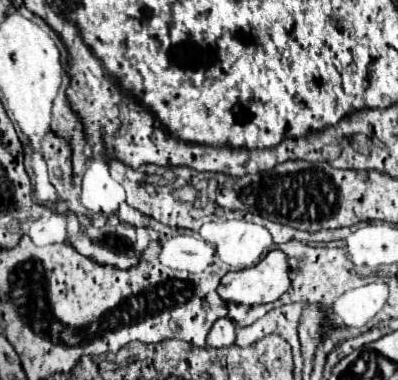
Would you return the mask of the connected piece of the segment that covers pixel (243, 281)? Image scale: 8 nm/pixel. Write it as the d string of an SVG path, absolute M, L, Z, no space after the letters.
M274 249L254 267L248 267L248 269L242 269L242 271L234 271L234 273L226 273L222 277L222 281L220 281L218 295L226 305L234 303L234 305L256 307L256 305L264 305L264 303L274 303L288 287L290 287L288 259L286 259L286 255L282 251Z

